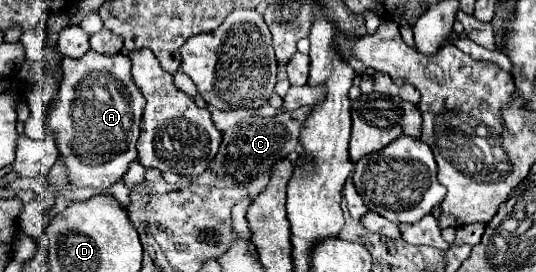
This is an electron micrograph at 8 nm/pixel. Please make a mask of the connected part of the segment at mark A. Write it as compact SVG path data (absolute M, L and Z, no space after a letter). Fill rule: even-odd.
M88 50L82 58L64 58L62 60L64 80L58 90L58 102L52 112L48 112L48 128L56 134L60 156L68 166L68 180L74 186L92 186L92 188L108 188L116 180L124 176L128 164L136 160L136 140L140 134L140 120L144 114L146 100L142 90L136 86L132 78L132 62L124 54L104 56L94 50Z

